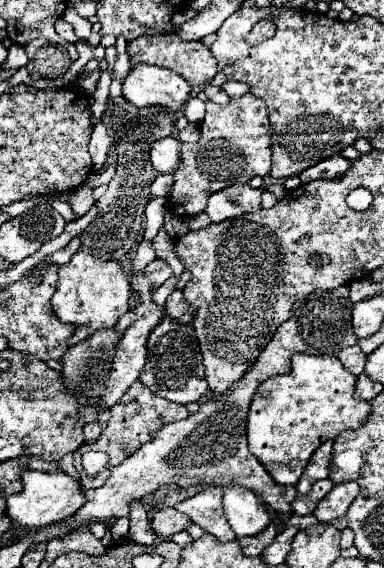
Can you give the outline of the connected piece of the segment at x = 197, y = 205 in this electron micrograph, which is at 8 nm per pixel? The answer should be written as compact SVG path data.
M246 93L230 99L228 105L206 101L206 117L200 123L198 143L182 143L180 165L174 171L174 185L168 195L170 209L178 217L198 215L206 209L206 199L234 183L248 183L252 177L270 173L270 133L268 111L262 99Z

